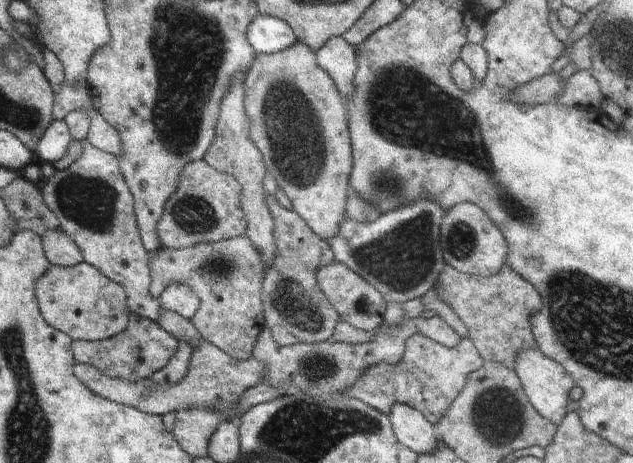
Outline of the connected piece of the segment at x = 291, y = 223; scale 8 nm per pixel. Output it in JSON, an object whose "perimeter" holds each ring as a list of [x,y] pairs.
{"perimeter":[[[268,194],[266,203],[274,219],[276,255],[263,277],[261,289],[265,327],[271,330],[277,323],[293,333],[298,342],[310,345],[328,341],[341,318],[324,295],[316,269],[335,262],[333,251],[296,212],[284,209],[273,195]]]}

